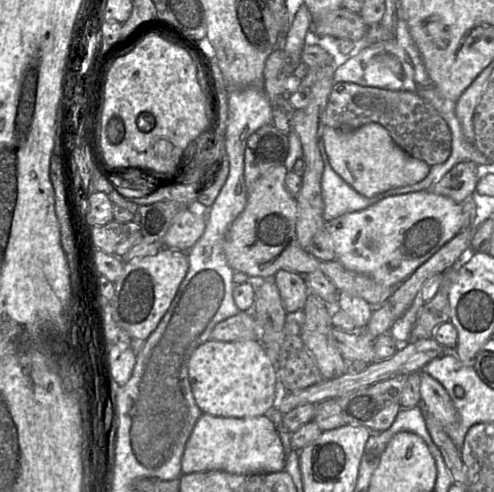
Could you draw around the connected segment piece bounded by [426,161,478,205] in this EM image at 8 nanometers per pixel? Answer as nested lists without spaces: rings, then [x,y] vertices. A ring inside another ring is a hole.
[[[465,161],[452,167],[427,191],[448,197],[462,205],[475,191],[478,184],[477,164]]]

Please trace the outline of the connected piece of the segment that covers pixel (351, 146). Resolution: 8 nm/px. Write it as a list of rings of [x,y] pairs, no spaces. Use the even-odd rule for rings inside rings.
[[[375,122],[355,130],[324,126],[321,139],[333,170],[365,197],[373,197],[392,188],[420,182],[430,171],[426,162],[406,153],[394,142],[388,130]]]

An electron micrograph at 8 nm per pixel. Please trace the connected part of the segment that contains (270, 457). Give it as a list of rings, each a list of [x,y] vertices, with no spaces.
[[[203,413],[197,420],[182,456],[182,472],[222,470],[231,474],[276,473],[285,470],[286,453],[277,428],[266,415],[219,417]]]

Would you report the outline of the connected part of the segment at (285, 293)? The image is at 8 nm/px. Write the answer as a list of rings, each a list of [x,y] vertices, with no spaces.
[[[279,270],[274,275],[283,307],[287,313],[301,311],[309,294],[305,276],[287,270]]]

